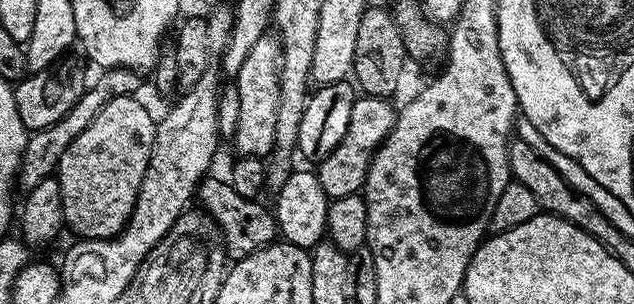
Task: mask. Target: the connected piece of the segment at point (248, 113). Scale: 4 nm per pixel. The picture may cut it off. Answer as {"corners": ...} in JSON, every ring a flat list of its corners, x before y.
{"corners":[[265,37,254,45,252,55,242,61,242,69,234,76,234,90,238,93,238,129,234,146,236,155,271,156,276,145,276,122,280,100,280,56,281,48,271,38]]}

